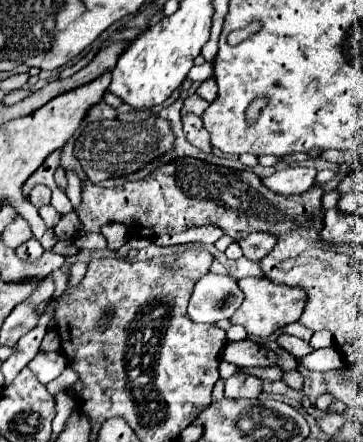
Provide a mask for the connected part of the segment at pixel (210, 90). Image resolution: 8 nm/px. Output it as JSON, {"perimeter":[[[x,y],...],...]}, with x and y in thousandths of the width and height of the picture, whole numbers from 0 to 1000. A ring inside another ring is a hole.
{"perimeter":[[[590,176],[565,181],[540,204],[540,210],[556,222],[576,222],[576,231],[587,231],[598,217],[598,190]]]}

